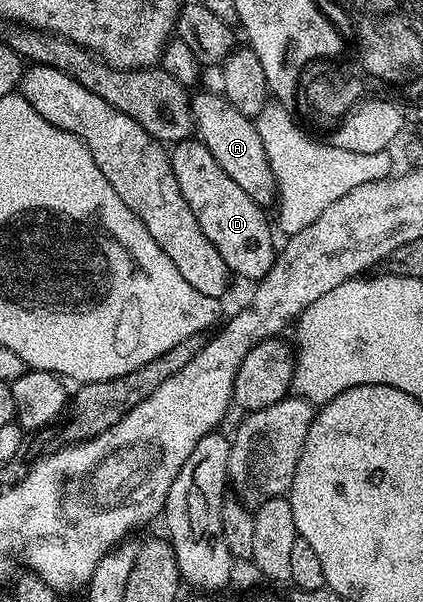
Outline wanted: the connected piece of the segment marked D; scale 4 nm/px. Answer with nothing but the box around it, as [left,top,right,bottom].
[169,138,277,282]

